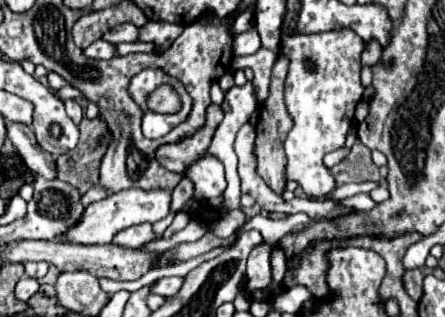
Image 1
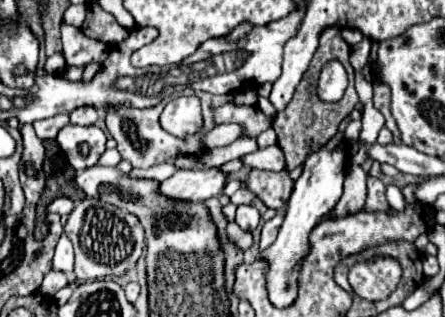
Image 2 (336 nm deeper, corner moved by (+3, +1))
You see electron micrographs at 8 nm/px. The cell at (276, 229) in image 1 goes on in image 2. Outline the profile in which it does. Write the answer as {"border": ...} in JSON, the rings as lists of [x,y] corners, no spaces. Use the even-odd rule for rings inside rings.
{"border":[[[389,185],[385,195],[387,195],[387,201],[389,201],[389,205],[391,205],[393,209],[397,209],[397,211],[403,211],[403,209],[405,209],[405,201],[403,201],[403,195],[401,195],[399,187]]]}

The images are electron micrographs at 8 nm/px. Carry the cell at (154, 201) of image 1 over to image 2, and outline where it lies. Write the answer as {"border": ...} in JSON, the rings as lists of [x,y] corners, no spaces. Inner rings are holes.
{"border":[[[191,169],[175,171],[169,179],[159,183],[157,193],[173,201],[205,201],[217,197],[225,185],[225,175],[219,169]]]}

